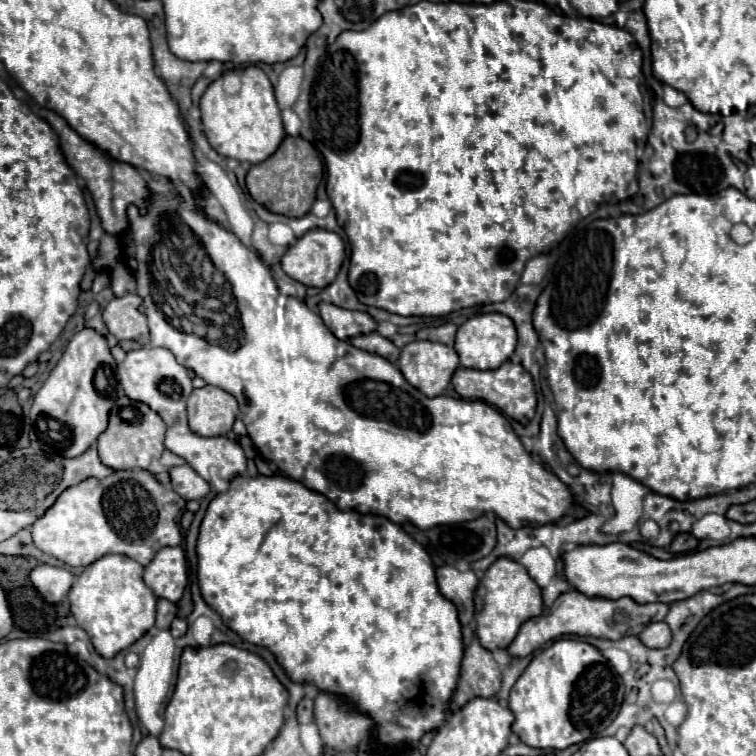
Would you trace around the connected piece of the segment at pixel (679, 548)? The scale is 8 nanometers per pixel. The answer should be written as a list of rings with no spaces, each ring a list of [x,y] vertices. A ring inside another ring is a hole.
[[[677,533],[677,537],[673,539],[669,549],[673,553],[689,553],[689,551],[697,549],[697,545],[699,545],[699,541],[691,533]]]

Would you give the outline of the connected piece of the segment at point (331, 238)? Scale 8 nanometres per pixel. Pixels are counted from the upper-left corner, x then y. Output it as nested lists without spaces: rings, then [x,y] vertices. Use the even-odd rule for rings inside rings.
[[[311,229],[303,237],[299,237],[293,247],[287,249],[285,257],[281,259],[281,265],[283,265],[283,271],[291,279],[295,279],[307,287],[323,289],[333,283],[343,259],[345,259],[345,243],[337,233],[327,231],[327,229]]]

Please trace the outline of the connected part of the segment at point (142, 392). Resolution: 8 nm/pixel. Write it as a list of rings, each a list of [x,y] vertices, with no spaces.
[[[143,347],[137,351],[129,351],[125,361],[119,365],[119,379],[125,395],[131,401],[147,403],[155,413],[161,415],[161,419],[167,425],[165,433],[165,447],[173,451],[175,455],[183,457],[203,479],[211,479],[213,475],[219,475],[225,481],[231,481],[237,475],[243,475],[247,471],[245,453],[239,443],[229,441],[227,437],[199,437],[195,435],[187,425],[187,411],[185,403],[189,393],[193,391],[191,377],[187,375],[187,369],[179,365],[167,349],[159,347]]]

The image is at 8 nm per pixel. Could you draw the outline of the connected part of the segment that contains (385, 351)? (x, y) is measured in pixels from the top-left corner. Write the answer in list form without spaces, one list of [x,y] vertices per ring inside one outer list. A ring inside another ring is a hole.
[[[369,333],[369,335],[353,337],[349,343],[355,345],[355,347],[359,347],[359,349],[363,349],[363,351],[369,351],[369,353],[381,355],[381,357],[385,357],[385,359],[391,361],[391,363],[397,363],[399,353],[401,353],[401,351],[399,351],[389,339],[381,337],[379,333]]]

